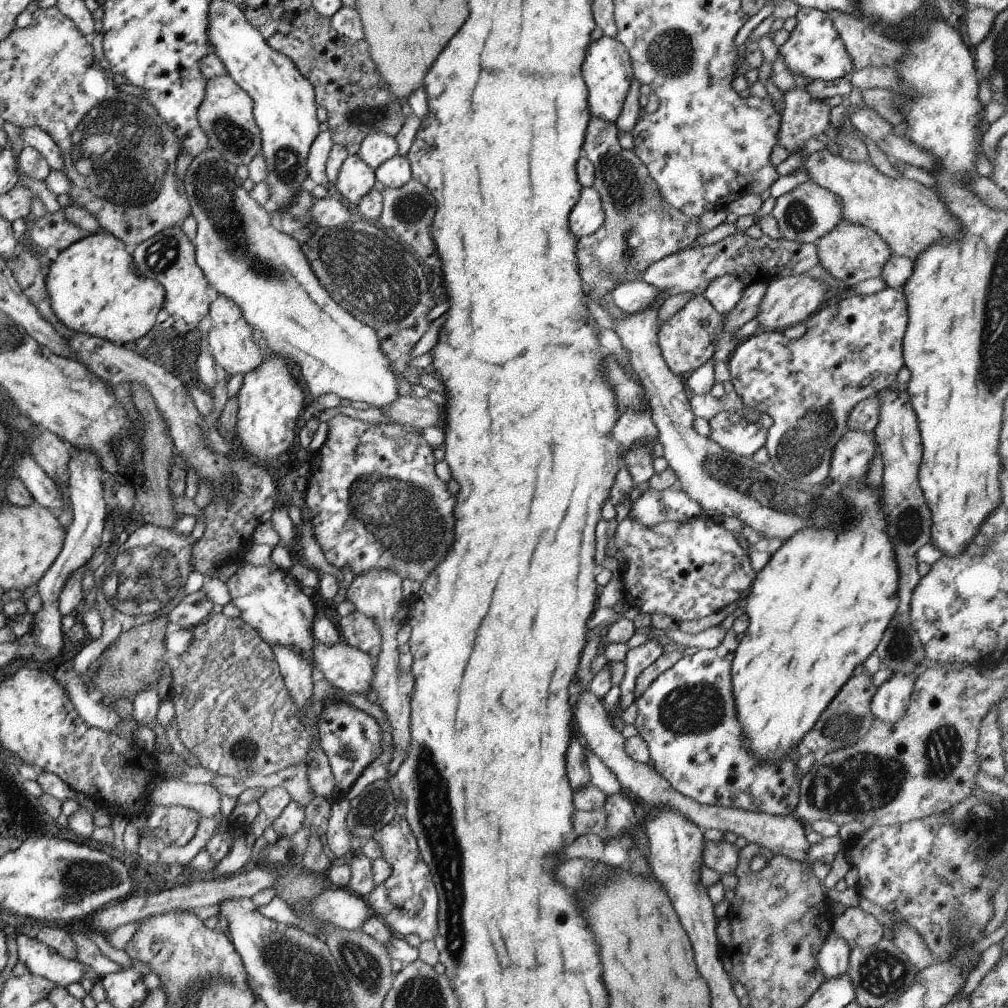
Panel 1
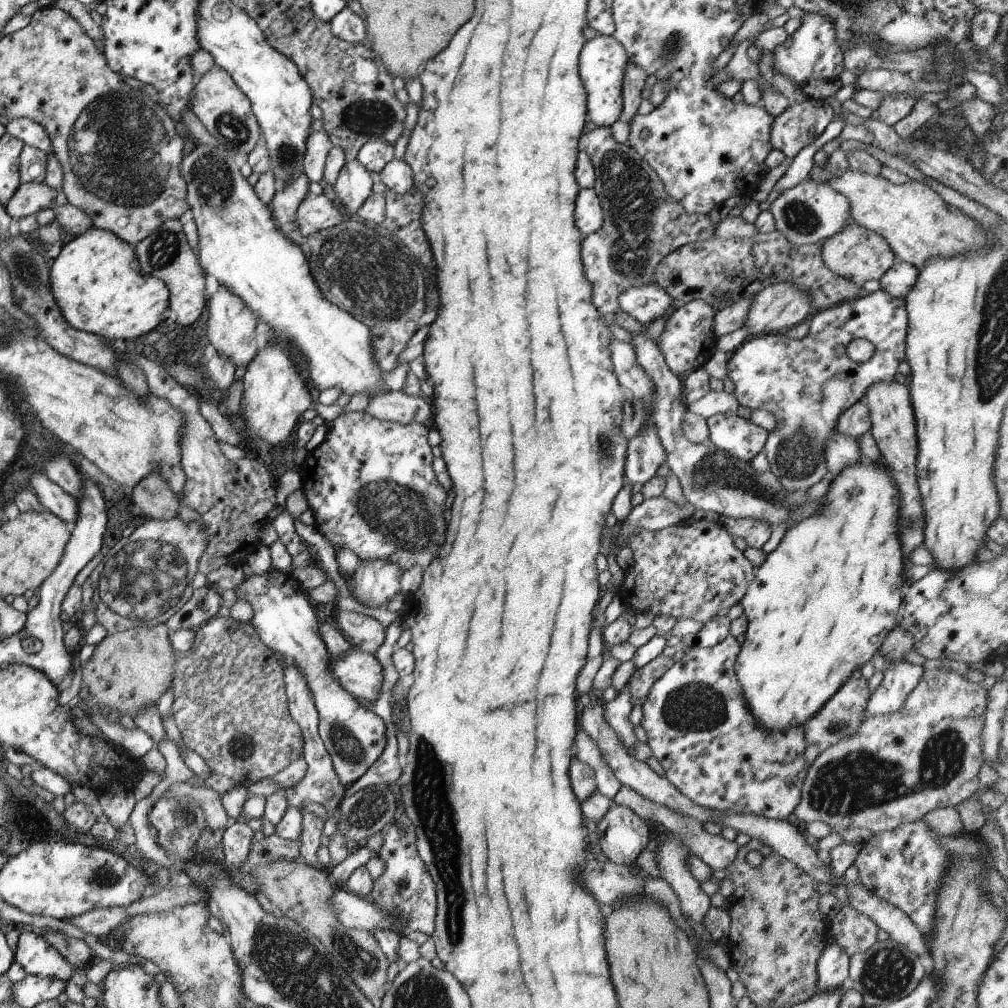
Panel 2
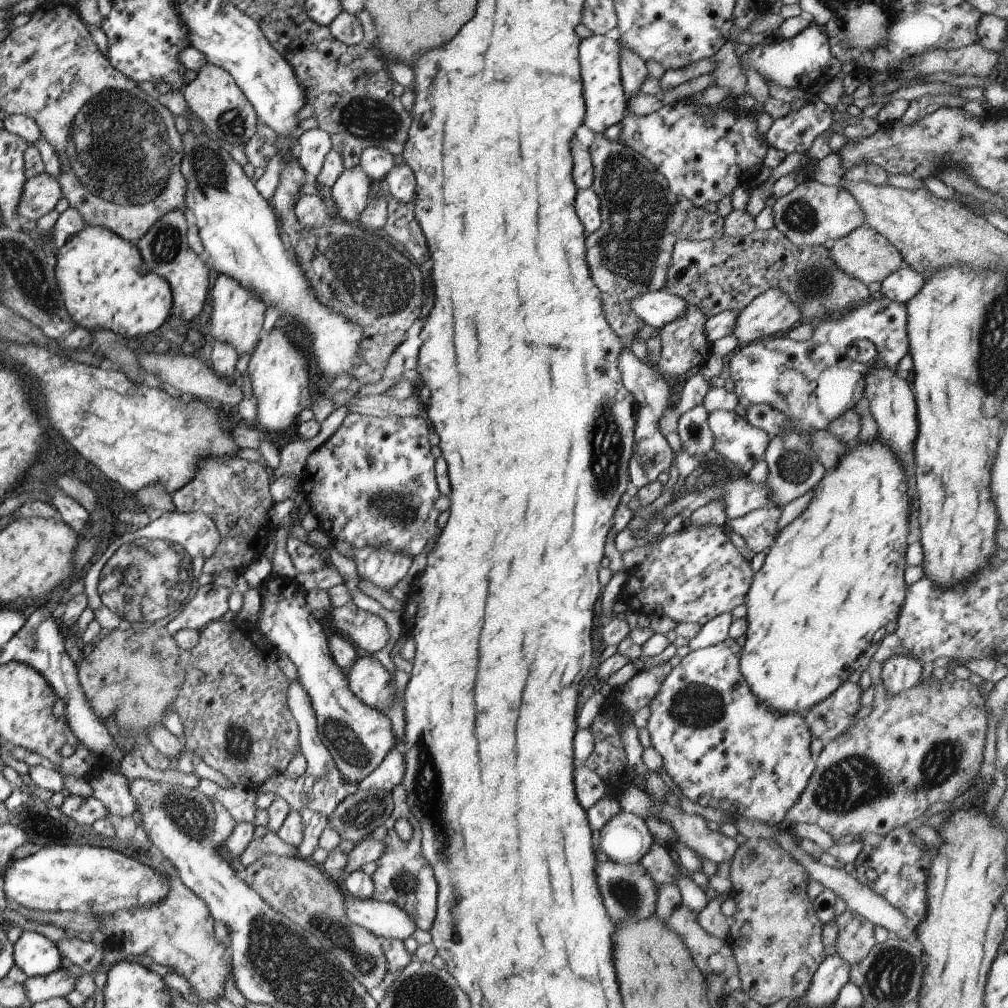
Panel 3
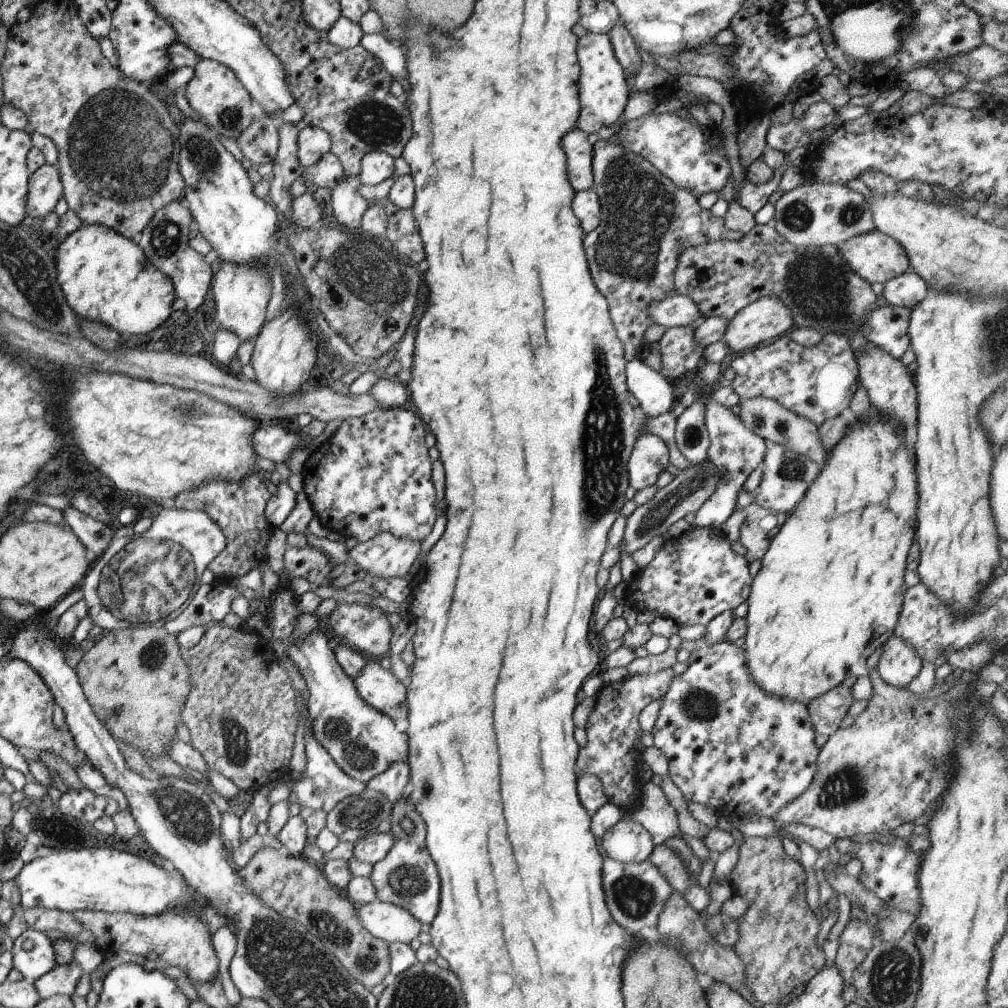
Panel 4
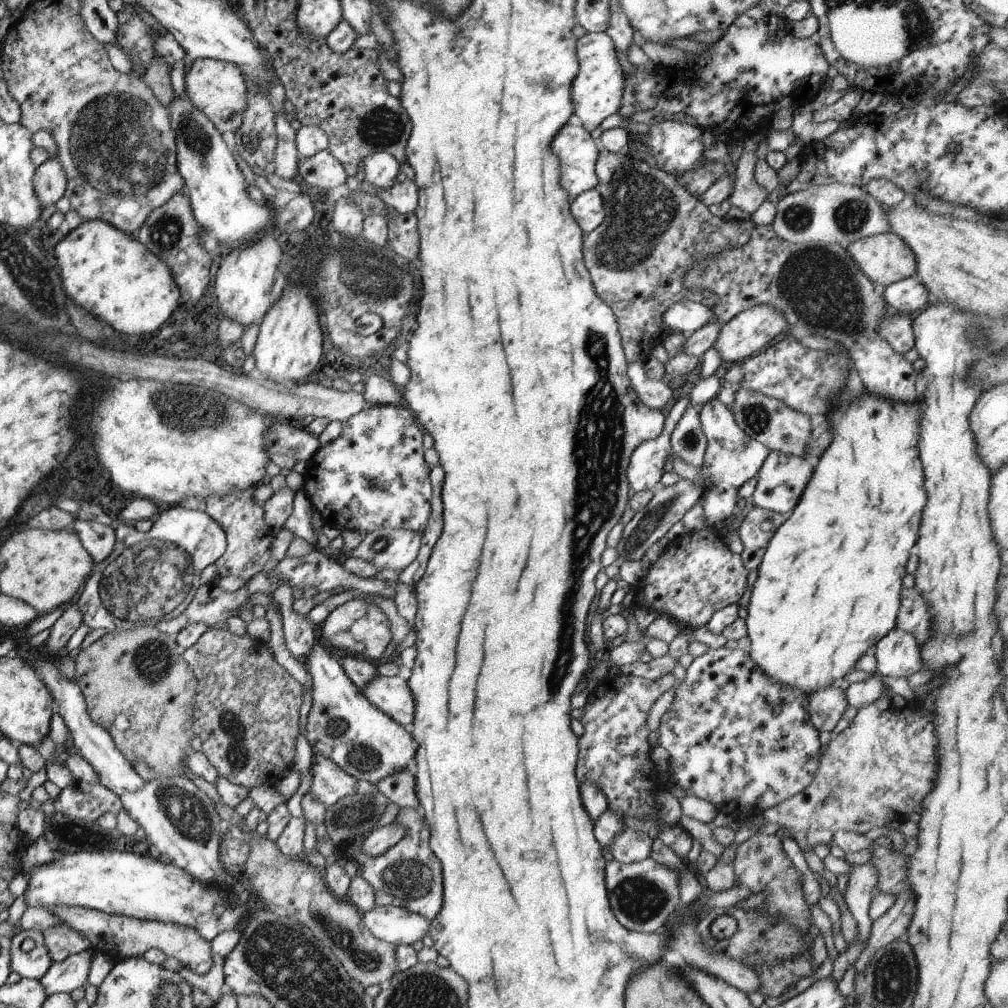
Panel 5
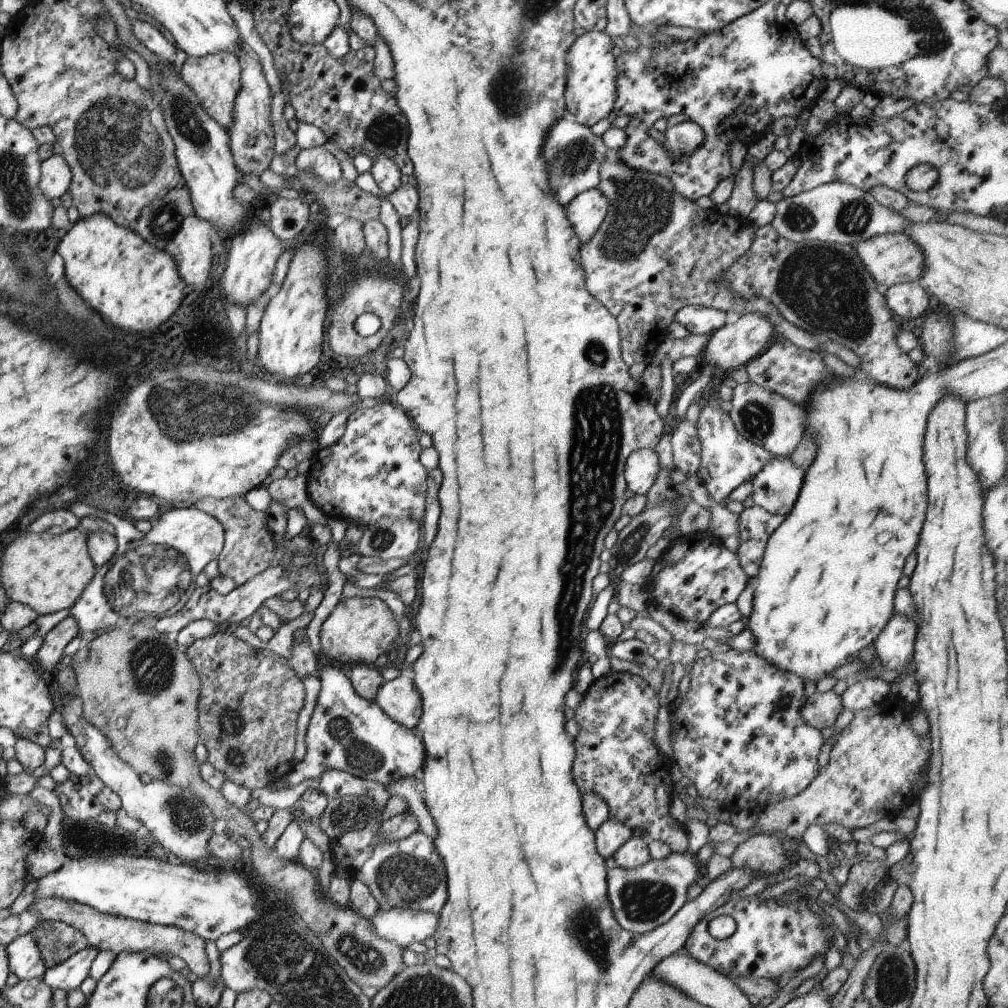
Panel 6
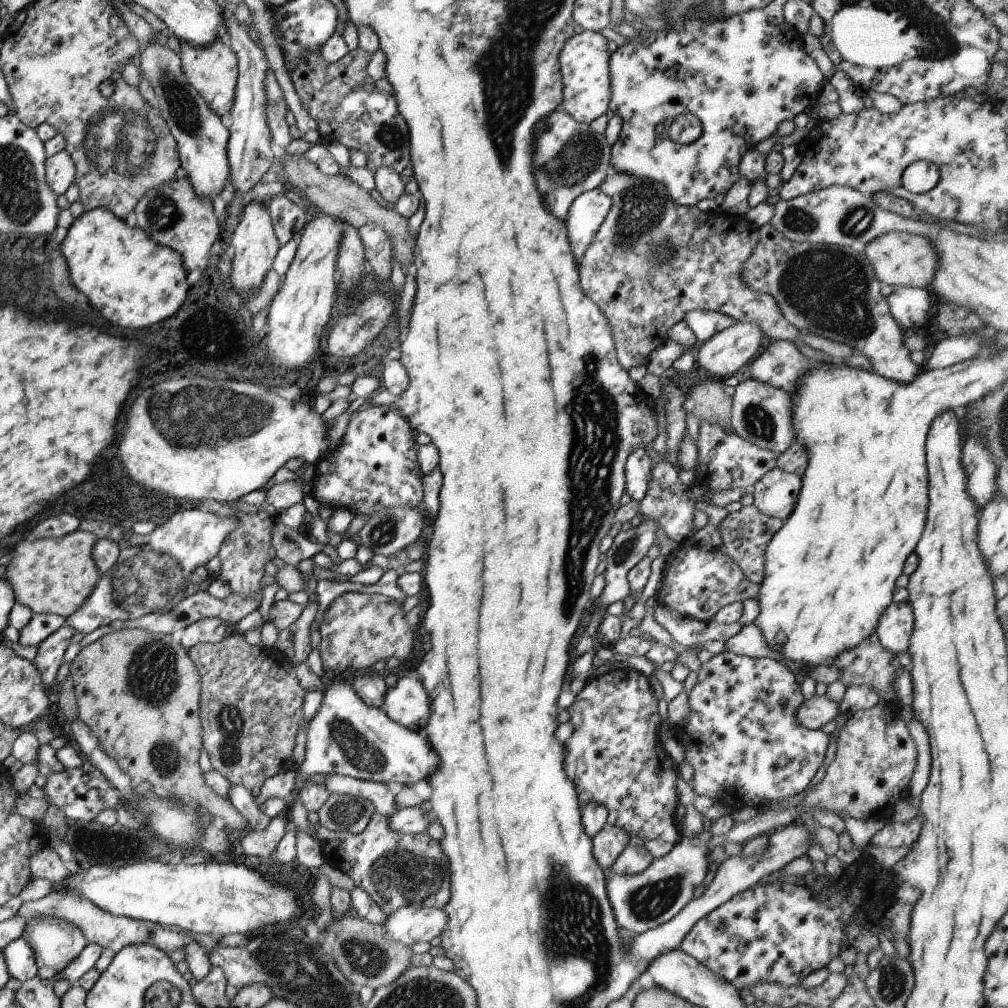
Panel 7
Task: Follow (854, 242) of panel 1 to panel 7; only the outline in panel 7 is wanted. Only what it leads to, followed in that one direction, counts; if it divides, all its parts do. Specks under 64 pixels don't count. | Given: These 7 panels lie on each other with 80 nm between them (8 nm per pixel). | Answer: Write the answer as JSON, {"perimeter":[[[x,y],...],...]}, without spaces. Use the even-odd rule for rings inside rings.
{"perimeter":[[[889,231],[870,240],[863,248],[875,276],[882,284],[900,287],[928,288],[938,265],[936,250],[932,242],[925,236],[909,234],[909,232]]]}

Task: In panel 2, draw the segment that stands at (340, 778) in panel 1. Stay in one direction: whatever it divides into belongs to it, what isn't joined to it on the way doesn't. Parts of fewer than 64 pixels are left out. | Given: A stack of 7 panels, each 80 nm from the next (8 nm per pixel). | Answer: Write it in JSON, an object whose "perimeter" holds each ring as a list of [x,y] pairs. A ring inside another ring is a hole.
{"perimeter":[[[270,568],[266,573],[245,577],[241,585],[234,589],[237,599],[245,599],[251,604],[253,616],[249,622],[261,639],[261,642],[278,652],[285,658],[293,662],[295,667],[304,676],[307,688],[311,693],[315,710],[318,714],[318,735],[324,744],[325,750],[329,753],[332,767],[338,776],[338,781],[344,786],[349,786],[355,782],[383,752],[386,736],[385,723],[380,716],[369,709],[361,706],[355,697],[352,697],[335,678],[330,667],[330,657],[324,648],[321,640],[317,620],[313,614],[313,604],[309,602],[307,594],[302,586],[292,575]]]}

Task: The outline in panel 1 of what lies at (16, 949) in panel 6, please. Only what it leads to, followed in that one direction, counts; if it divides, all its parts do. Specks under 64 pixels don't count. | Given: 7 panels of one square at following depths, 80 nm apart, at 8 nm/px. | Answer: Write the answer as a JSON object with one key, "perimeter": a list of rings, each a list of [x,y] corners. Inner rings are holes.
{"perimeter":[[[25,934],[15,936],[17,944],[17,959],[27,967],[30,974],[45,978],[56,986],[67,987],[78,983],[81,979],[93,983],[97,974],[75,960],[66,960],[44,943]]]}

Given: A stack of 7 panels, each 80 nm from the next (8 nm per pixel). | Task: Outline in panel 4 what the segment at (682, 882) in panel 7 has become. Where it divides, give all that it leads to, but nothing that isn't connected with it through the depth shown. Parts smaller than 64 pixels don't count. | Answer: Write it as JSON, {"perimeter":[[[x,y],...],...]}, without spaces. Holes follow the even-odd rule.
{"perimeter":[[[605,857],[602,858],[601,884],[605,904],[613,920],[623,926],[627,934],[639,936],[644,940],[656,940],[657,916],[663,910],[665,900],[673,892],[667,880],[657,872],[657,868],[648,859],[639,863],[621,863]]]}

